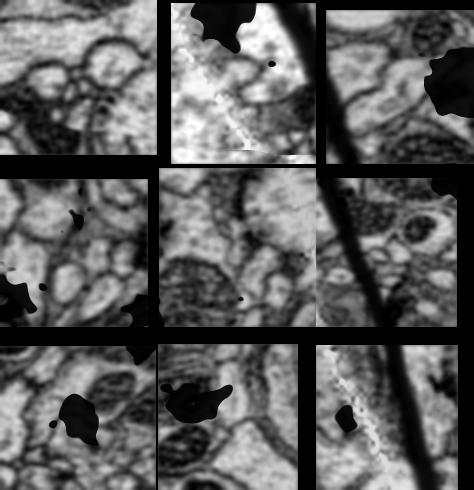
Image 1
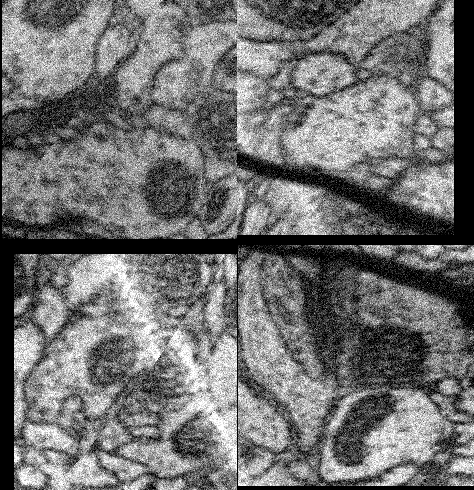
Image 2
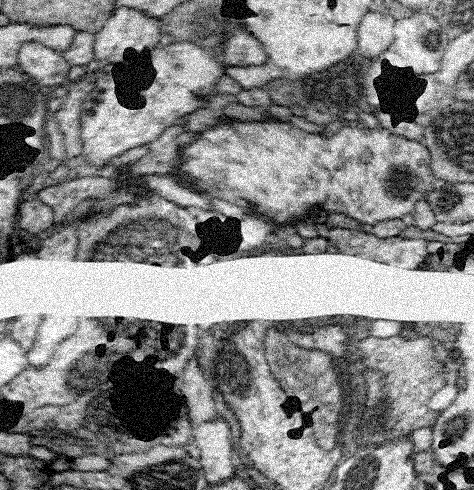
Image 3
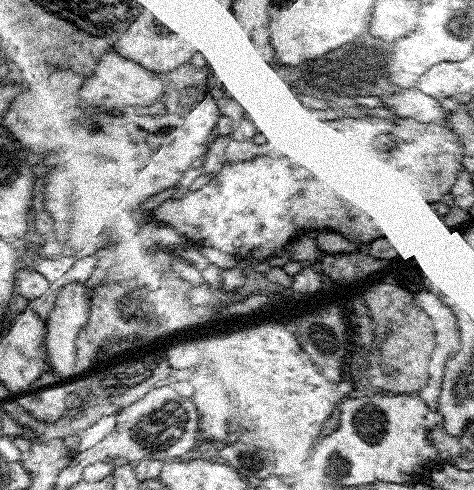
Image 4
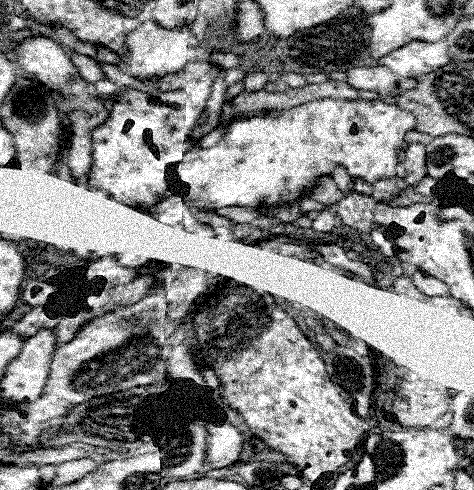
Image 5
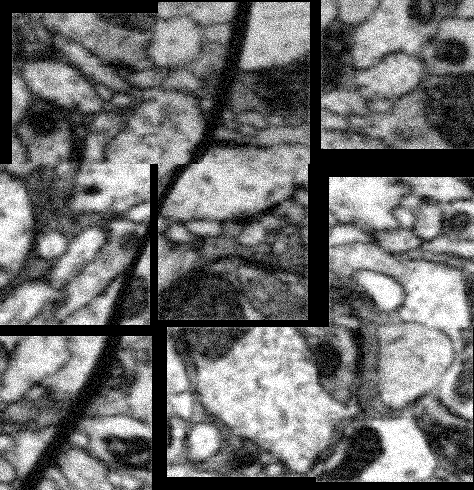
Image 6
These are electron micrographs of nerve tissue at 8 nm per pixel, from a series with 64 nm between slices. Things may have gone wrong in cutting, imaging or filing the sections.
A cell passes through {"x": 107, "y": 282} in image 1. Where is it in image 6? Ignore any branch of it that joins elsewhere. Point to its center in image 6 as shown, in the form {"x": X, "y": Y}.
{"x": 42, "y": 353}

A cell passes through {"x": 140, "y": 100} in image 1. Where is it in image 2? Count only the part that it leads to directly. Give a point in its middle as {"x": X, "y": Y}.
{"x": 330, "y": 130}

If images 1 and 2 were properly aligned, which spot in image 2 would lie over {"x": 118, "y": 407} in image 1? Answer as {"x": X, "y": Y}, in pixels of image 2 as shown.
{"x": 117, "y": 391}

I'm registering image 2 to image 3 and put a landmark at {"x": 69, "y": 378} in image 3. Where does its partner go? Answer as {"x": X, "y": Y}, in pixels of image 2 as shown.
{"x": 96, "y": 359}

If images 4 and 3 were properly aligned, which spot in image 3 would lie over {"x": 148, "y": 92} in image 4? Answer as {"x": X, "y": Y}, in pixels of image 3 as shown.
{"x": 157, "y": 26}

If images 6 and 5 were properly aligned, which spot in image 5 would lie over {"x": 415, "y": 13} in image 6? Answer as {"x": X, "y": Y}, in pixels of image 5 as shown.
{"x": 435, "y": 3}

